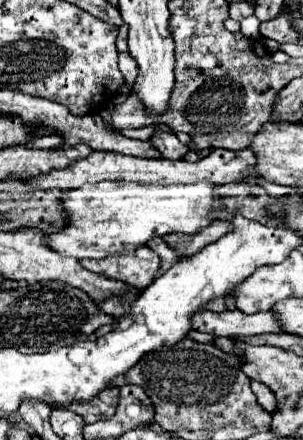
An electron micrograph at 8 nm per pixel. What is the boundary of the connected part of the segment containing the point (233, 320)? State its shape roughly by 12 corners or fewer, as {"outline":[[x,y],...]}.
{"outline":[[201,310],[193,328],[213,336],[281,334],[273,312]]}

